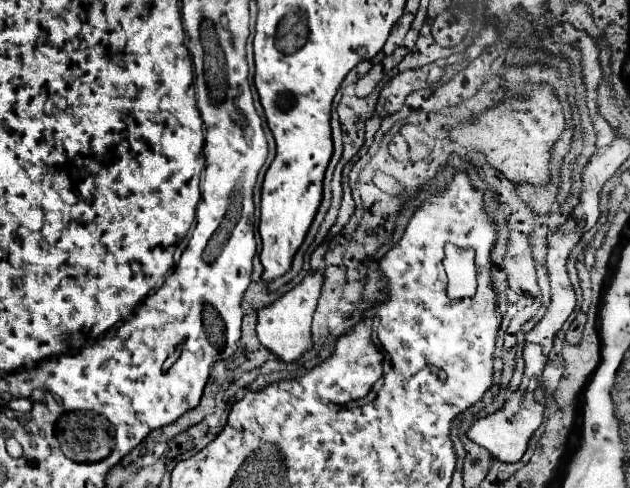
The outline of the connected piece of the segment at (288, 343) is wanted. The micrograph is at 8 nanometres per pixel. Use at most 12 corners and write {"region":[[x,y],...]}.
{"region":[[327,239],[311,273],[257,309],[257,337],[285,363],[311,349]]}

